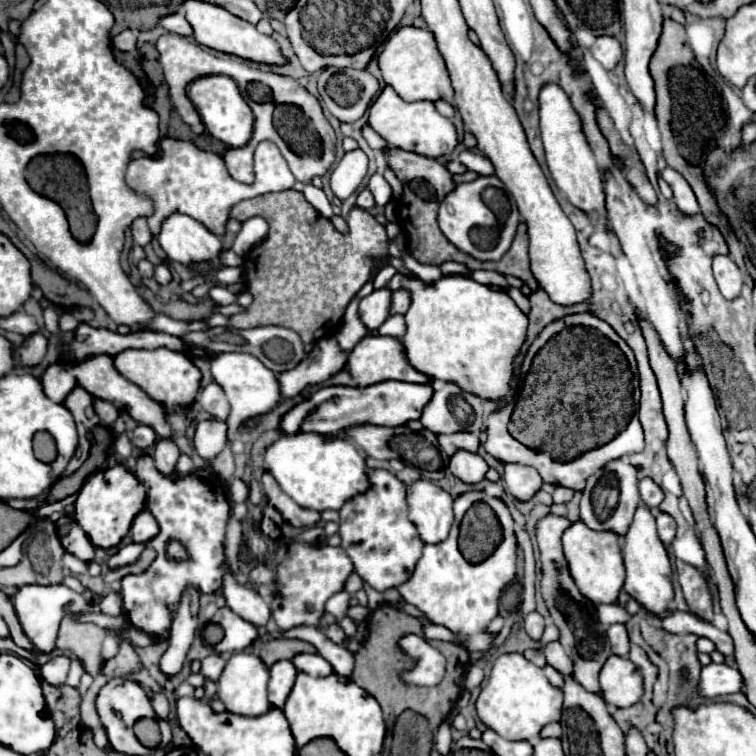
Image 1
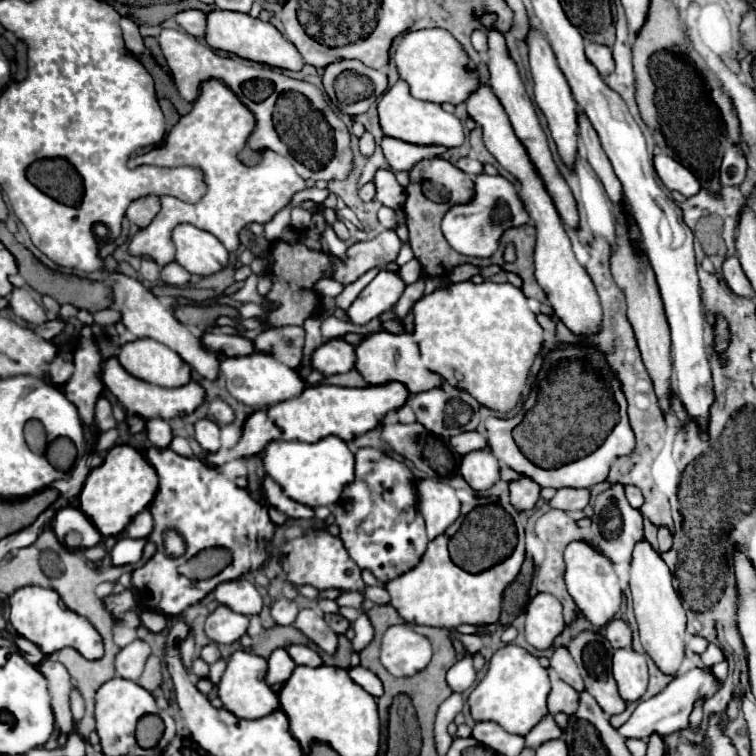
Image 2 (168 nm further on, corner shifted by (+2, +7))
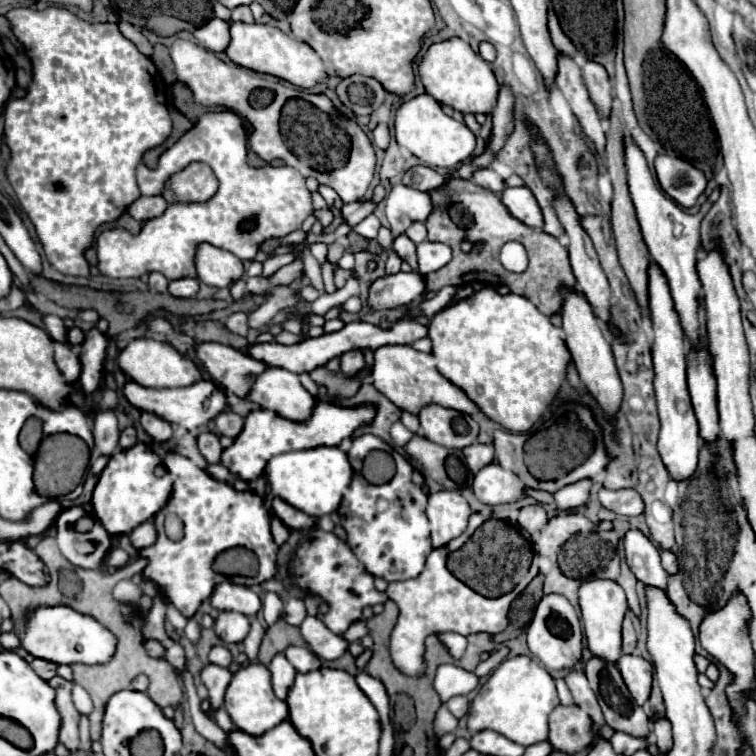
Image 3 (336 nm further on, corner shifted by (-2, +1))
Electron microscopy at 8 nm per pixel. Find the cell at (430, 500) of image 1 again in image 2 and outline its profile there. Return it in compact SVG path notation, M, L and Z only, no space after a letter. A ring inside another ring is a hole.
M423 479L417 485L421 513L427 523L429 539L445 533L445 529L459 517L461 501L451 485L435 479Z

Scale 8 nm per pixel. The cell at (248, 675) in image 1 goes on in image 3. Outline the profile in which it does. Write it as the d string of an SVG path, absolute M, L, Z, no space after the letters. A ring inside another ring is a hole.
M251 663L233 673L233 679L225 693L225 709L227 709L229 717L233 719L233 725L249 735L263 735L265 731L273 729L281 721L285 721L289 715L287 703L273 695L269 669L261 663Z

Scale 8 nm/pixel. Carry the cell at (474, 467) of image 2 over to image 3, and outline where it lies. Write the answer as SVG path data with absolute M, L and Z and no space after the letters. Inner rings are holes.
M489 463L473 477L471 485L479 501L487 505L511 503L523 497L523 483L513 471L503 469L499 463Z

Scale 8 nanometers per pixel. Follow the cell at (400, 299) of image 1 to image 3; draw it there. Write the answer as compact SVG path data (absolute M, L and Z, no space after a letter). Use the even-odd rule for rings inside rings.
M423 241L417 245L417 263L419 263L419 273L427 275L431 271L441 269L451 261L451 249L445 243L431 243Z

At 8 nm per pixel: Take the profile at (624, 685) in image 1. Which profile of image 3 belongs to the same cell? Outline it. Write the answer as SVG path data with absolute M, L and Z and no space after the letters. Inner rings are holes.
M621 655L617 665L619 665L623 681L625 681L631 697L635 699L635 703L645 705L645 701L649 699L649 693L651 693L653 665L637 655Z

